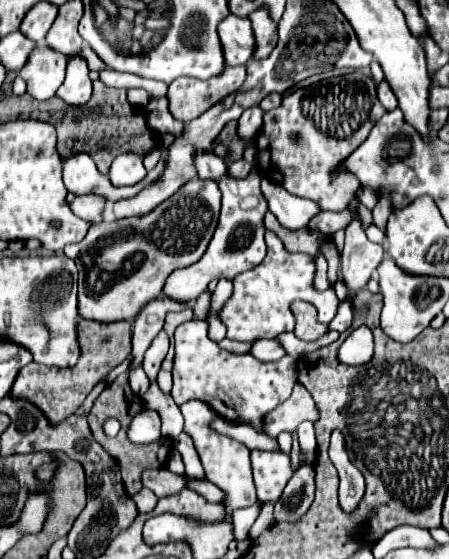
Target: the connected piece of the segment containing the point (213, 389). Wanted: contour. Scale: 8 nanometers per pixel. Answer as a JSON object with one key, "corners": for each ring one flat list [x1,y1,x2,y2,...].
{"corners":[[188,321,178,325,174,333,176,355,174,355,174,387,172,397,176,405,198,399,208,403,220,417,232,423,246,423,256,431,262,431,264,417,286,401,296,385,296,361,282,357,274,363,262,363,252,355,240,355,220,349,216,341,208,337,206,321]]}

